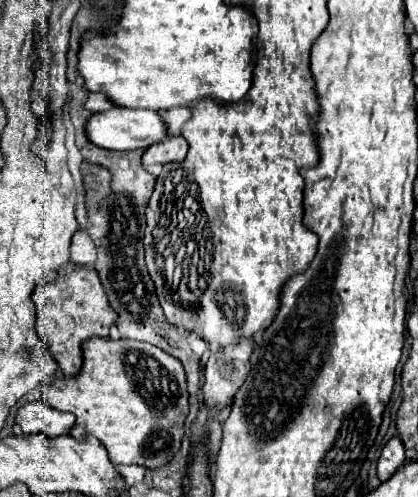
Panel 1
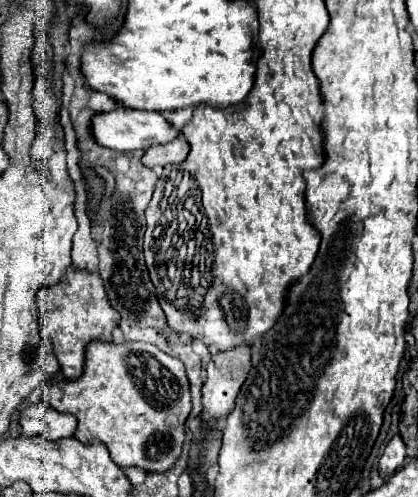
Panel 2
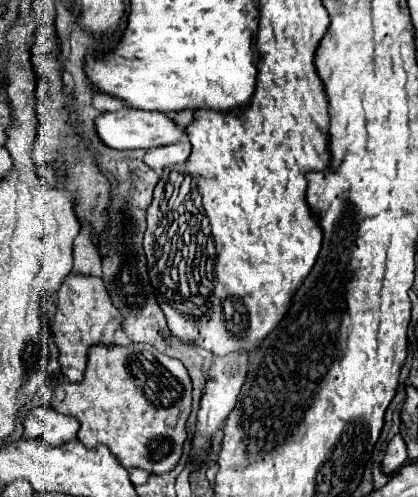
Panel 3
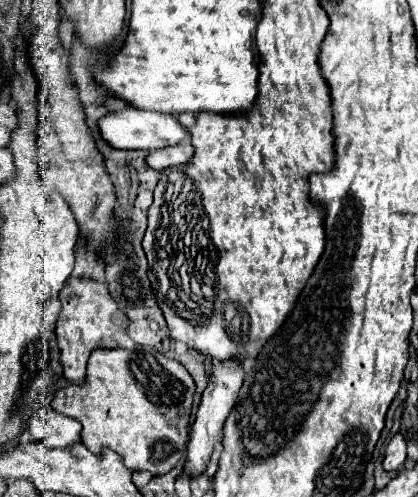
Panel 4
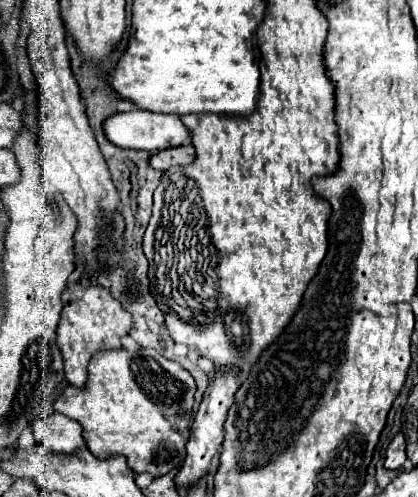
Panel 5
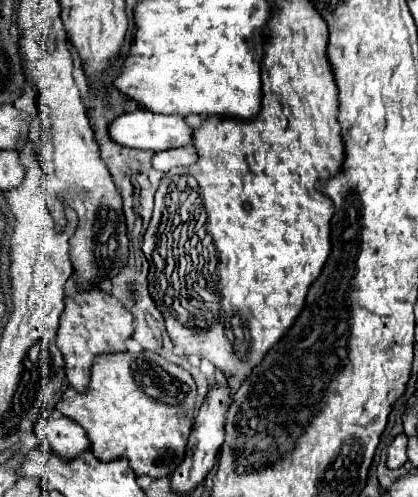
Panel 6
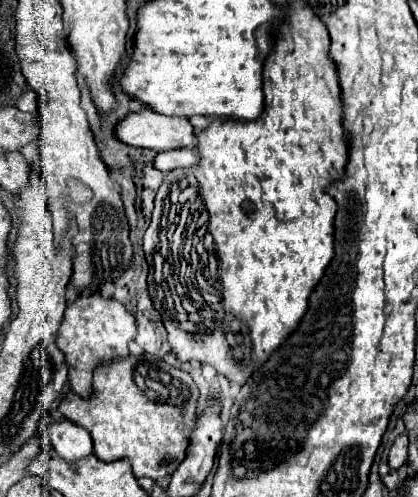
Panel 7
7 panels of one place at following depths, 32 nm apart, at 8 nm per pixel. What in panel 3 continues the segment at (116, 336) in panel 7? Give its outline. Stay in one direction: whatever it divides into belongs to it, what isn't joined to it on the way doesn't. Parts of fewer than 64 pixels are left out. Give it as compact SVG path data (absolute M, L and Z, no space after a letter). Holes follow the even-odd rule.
M70 274L64 278L64 284L58 288L56 294L44 294L40 298L42 310L56 306L52 316L46 316L46 332L54 338L58 346L58 362L62 366L64 376L70 382L80 382L84 378L88 348L94 344L114 344L114 330L122 328L122 314L114 308L104 282L98 276L84 276L84 274Z

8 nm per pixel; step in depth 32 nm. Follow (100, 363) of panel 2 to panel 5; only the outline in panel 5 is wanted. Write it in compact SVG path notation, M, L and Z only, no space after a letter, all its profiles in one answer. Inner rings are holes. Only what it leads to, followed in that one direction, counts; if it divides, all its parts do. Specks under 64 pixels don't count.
M122 348L112 352L96 352L88 364L86 386L66 386L52 406L56 412L82 424L86 448L94 456L106 458L110 452L116 452L126 458L128 468L132 468L136 474L150 472L152 476L162 476L184 460L184 448L190 436L194 392L194 378L178 362L166 360L158 352L152 352L152 348L142 348L138 352L128 352Z

